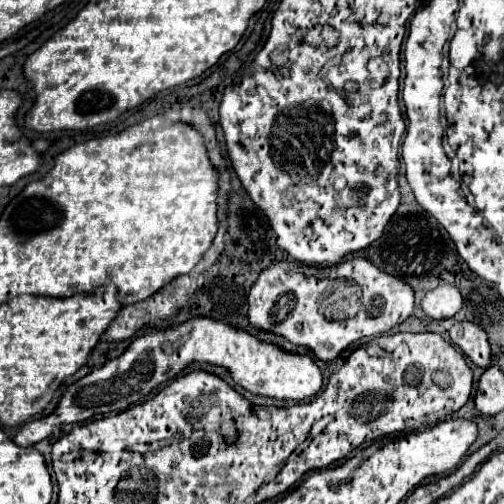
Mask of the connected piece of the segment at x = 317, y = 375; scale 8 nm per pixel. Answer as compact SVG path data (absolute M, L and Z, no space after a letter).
M193 317L177 329L149 331L143 337L137 337L121 357L107 361L103 367L93 369L89 375L69 385L57 409L47 417L23 425L13 441L21 447L29 447L49 437L53 427L57 425L81 423L95 415L121 413L127 407L143 401L157 385L177 377L191 363L211 363L217 367L225 367L231 373L233 381L249 393L295 403L315 397L321 389L323 379L319 367L307 355L291 355L275 345L257 341L247 331L229 327L213 319Z

